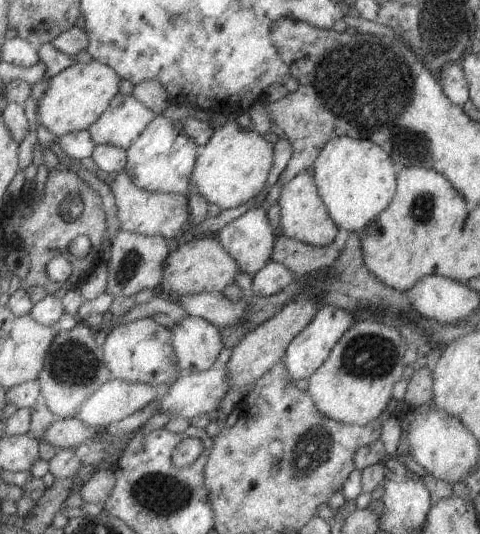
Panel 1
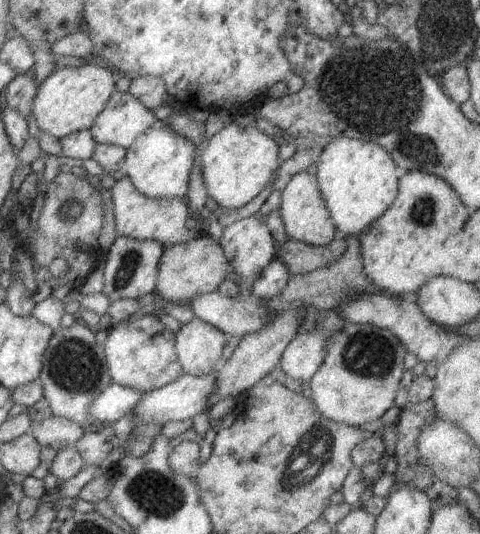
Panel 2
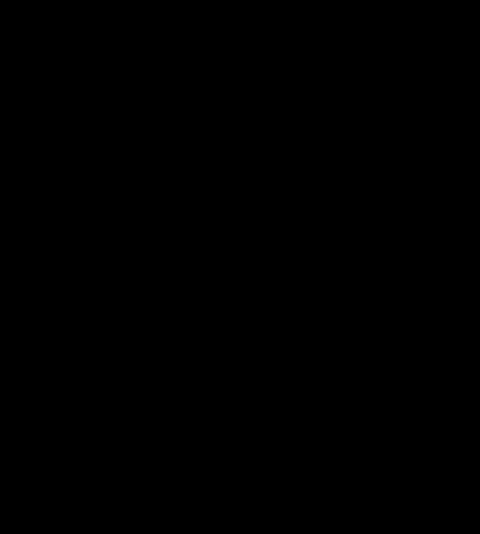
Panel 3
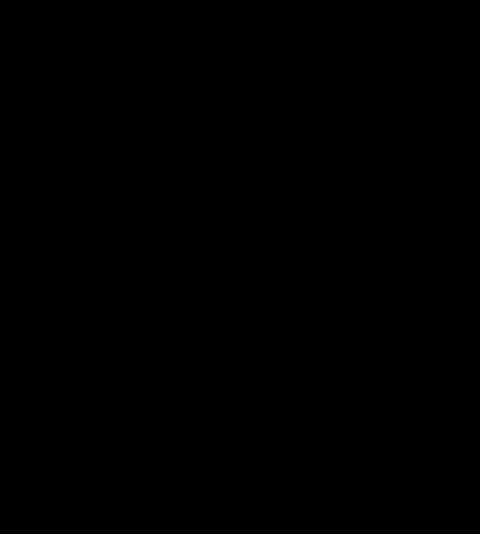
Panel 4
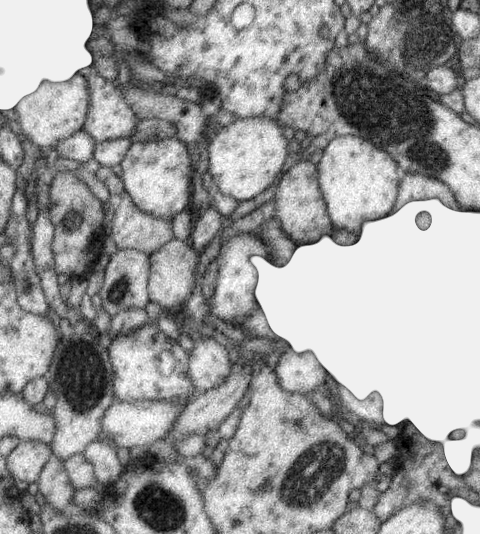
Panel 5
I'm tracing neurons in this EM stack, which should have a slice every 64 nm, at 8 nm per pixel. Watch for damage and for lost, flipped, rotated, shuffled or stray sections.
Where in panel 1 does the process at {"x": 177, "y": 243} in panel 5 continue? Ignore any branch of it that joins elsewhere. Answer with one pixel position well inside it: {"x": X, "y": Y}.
{"x": 203, "y": 266}

